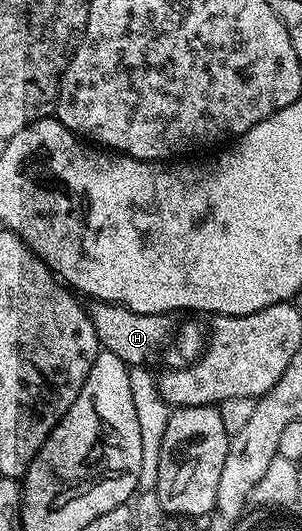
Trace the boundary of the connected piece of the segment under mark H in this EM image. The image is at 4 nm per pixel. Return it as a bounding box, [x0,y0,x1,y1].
[87,300,207,369]

